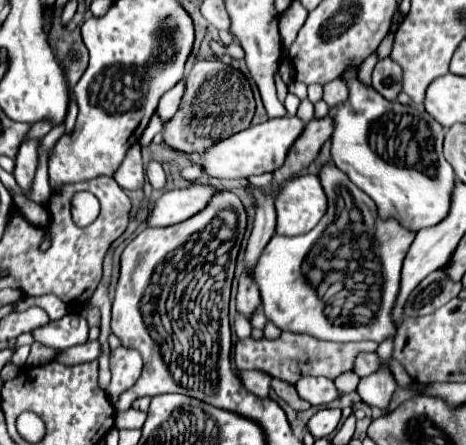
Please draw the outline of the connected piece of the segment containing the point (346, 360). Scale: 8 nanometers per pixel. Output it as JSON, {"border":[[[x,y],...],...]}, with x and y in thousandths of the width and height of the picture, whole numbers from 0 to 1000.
{"border":[[[603,746],[603,755],[590,764],[573,764],[569,755],[547,764],[543,755],[534,755],[526,764],[509,764],[504,773],[504,822],[513,831],[560,831],[616,863],[637,863],[637,854],[659,840],[719,854],[736,836],[758,831],[766,796],[805,791],[809,780],[811,773],[800,766],[727,773],[727,769],[693,769],[663,751],[629,751],[629,746]]]}

